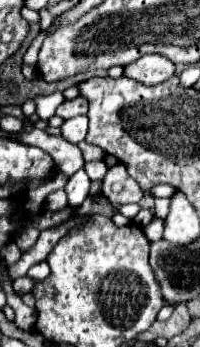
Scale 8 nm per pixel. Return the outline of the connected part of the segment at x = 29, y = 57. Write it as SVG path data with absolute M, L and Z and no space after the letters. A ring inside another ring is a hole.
M42 30L38 36L33 40L30 47L26 51L23 57L24 65L33 65L35 66L38 61L38 53L43 44L43 40L48 36L48 32L46 30Z

